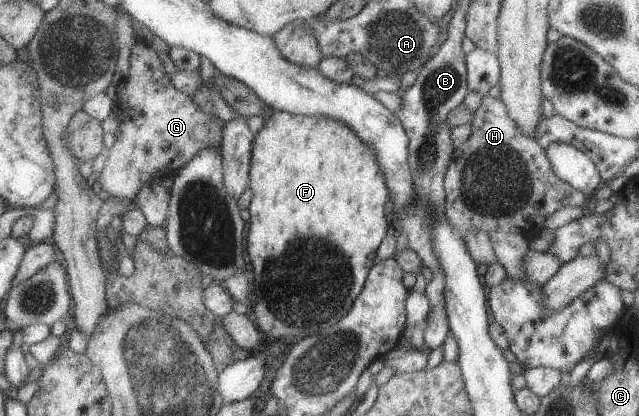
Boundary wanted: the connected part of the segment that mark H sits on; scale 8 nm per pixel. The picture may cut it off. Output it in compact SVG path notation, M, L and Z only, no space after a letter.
M487 94L482 97L479 109L472 119L472 134L456 145L446 176L446 217L457 235L465 239L469 230L501 230L528 239L538 236L548 215L565 206L585 207L591 199L582 191L557 177L550 164L546 150L536 139L523 135L520 127L509 117L506 103Z

